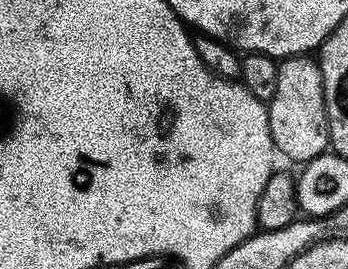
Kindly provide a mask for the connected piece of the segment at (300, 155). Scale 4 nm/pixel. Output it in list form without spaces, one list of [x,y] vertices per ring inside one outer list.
[[[308,54],[281,59],[279,66],[274,98],[267,101],[270,134],[277,153],[283,159],[285,156],[288,160],[297,160],[297,165],[303,166],[330,148],[322,70]]]

